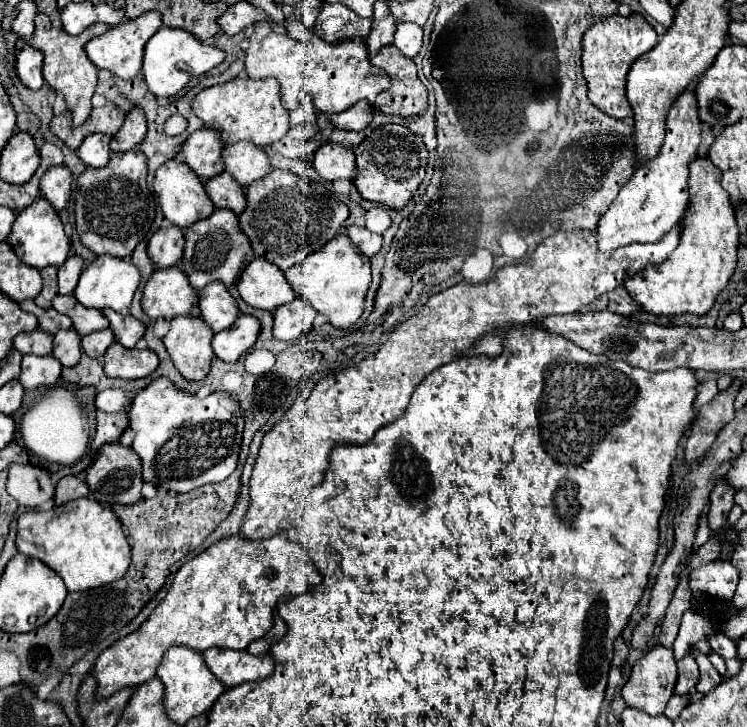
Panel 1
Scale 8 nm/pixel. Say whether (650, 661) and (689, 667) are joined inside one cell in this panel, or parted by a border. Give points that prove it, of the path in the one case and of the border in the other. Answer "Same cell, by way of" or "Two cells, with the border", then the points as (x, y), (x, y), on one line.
Two cells, with the border (674, 695), (674, 687), (678, 676), (678, 658)

